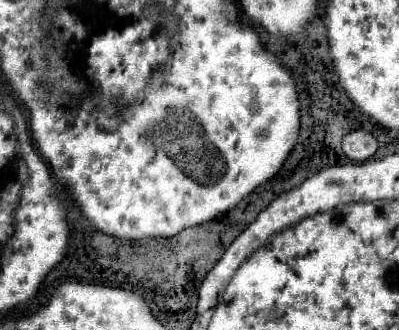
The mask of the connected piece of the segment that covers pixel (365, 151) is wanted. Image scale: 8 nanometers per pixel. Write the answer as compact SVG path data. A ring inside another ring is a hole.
M356 130L344 136L342 142L344 154L354 162L364 162L376 152L376 138L364 130Z

